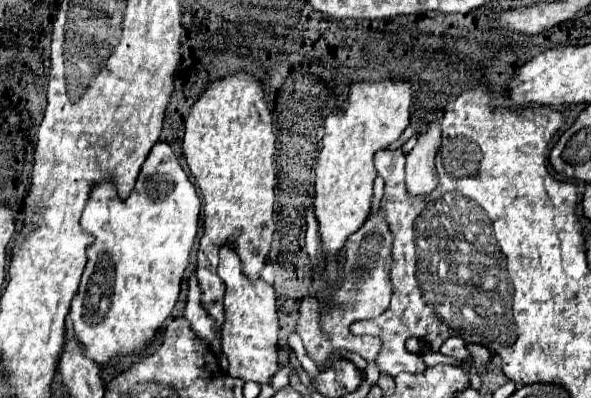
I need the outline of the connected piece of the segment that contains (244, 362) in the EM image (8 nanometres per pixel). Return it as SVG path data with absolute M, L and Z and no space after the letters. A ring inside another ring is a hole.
M222 246L220 278L226 284L224 294L224 324L222 324L222 352L228 356L227 374L234 378L268 382L278 370L278 314L276 294L272 284L262 278L250 280L242 272L242 260L232 246Z

